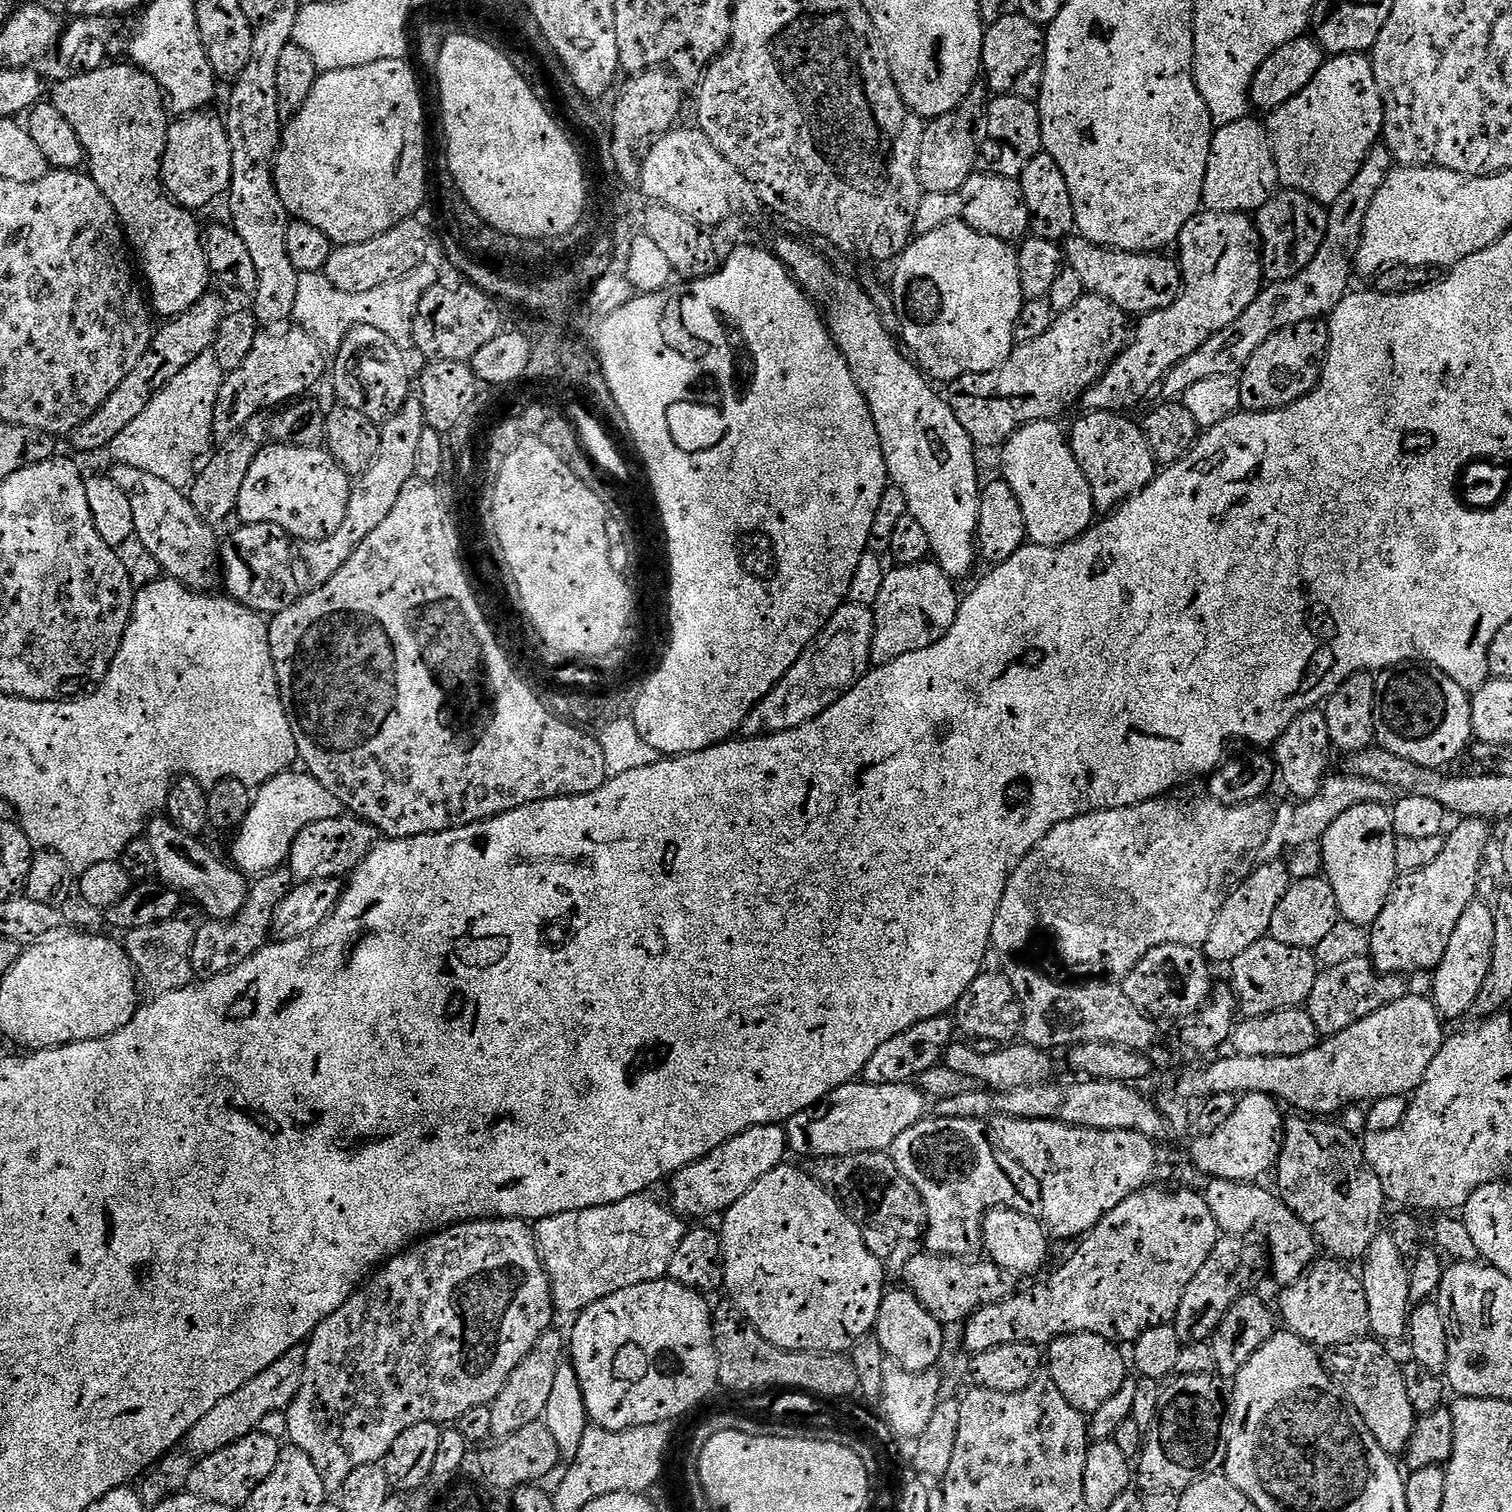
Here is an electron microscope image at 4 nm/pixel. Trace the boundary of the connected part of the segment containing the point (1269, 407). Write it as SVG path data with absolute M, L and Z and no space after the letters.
M1323 319L1294 322L1294 326L1286 326L1278 330L1244 364L1238 377L1240 381L1240 407L1245 412L1273 412L1279 408L1290 406L1315 388L1320 381L1320 373L1324 370L1324 361L1328 354L1328 326Z

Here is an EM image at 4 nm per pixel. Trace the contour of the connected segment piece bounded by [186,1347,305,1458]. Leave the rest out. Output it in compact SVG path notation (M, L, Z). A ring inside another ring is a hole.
M303 1347L291 1348L282 1359L274 1362L274 1366L267 1368L262 1374L258 1374L244 1388L239 1388L230 1398L218 1402L202 1422L198 1422L186 1437L187 1451L196 1458L203 1458L230 1446L243 1436L253 1435L256 1428L271 1412L287 1409L300 1387L300 1377L304 1366L305 1349Z

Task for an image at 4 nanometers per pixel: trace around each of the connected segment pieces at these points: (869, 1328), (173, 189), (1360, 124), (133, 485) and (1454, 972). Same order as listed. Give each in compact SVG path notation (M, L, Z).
M781 1166L770 1170L738 1202L731 1204L727 1212L723 1213L724 1232L722 1231L722 1255L724 1266L722 1269L723 1287L728 1287L732 1300L741 1308L743 1319L753 1328L759 1330L762 1338L766 1338L774 1346L785 1348L787 1352L823 1352L825 1354L851 1353L860 1340L867 1337L876 1327L875 1312L882 1306L886 1285L884 1285L884 1264L868 1249L864 1241L861 1225L853 1220L840 1201L835 1200L822 1185L816 1183L807 1171L799 1172L796 1168Z
M188 114L180 121L169 123L168 141L164 151L164 161L160 167L162 183L169 196L180 205L181 208L197 210L212 204L216 199L227 193L232 185L232 143L228 137L228 126L223 119L216 116L204 116L208 114Z
M1364 54L1325 59L1306 90L1290 98L1290 102L1280 108L1272 109L1266 127L1272 140L1272 153L1276 159L1280 184L1285 189L1306 194L1322 205L1331 206L1338 194L1342 194L1342 190L1354 182L1369 150L1378 143L1384 131L1384 97L1378 90L1371 59Z
M113 463L110 469L112 481L130 498L130 510L134 510L134 536L140 544L165 568L171 579L177 580L201 594L208 594L218 584L217 529L207 524L194 510L191 499L181 489L162 482L155 474L146 474L134 466Z
M1472 900L1470 906L1462 910L1462 918L1458 918L1458 926L1454 926L1454 934L1450 934L1450 946L1446 946L1446 954L1434 970L1436 981L1432 984L1431 995L1436 1011L1445 1021L1458 1019L1460 1012L1473 1011L1478 990L1482 990L1482 982L1490 974L1490 958L1494 954L1494 914L1492 904L1483 904L1482 900Z

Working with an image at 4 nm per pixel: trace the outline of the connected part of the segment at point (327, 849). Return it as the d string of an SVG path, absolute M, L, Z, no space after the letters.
M341 814L334 820L314 822L303 828L298 838L294 838L287 863L293 877L300 882L318 878L344 878L364 861L377 840L378 833L367 820Z

